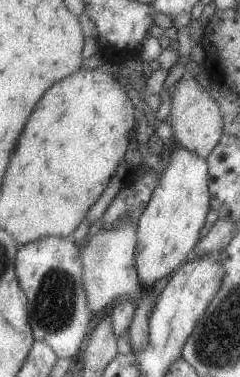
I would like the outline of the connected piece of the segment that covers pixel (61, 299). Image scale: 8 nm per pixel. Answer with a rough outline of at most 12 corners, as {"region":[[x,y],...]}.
{"region":[[79,243],[21,245],[35,341],[78,358],[92,312]]}

